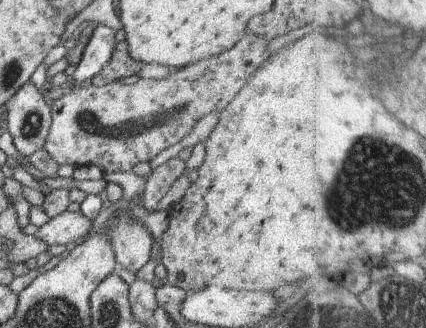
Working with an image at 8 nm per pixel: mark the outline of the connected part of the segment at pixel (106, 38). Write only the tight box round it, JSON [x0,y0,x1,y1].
[70,24,115,86]

